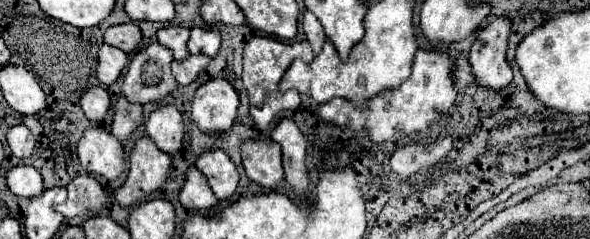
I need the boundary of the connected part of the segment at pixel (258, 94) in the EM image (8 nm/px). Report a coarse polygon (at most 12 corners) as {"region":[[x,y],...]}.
{"region":[[253,37],[243,51],[251,117],[267,131],[299,107],[277,85],[293,59],[313,61],[311,45]]}

